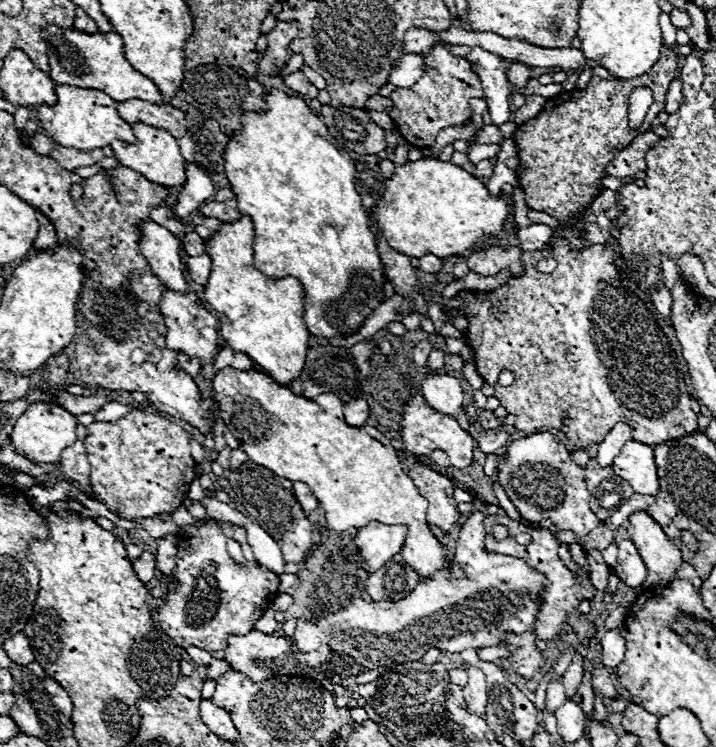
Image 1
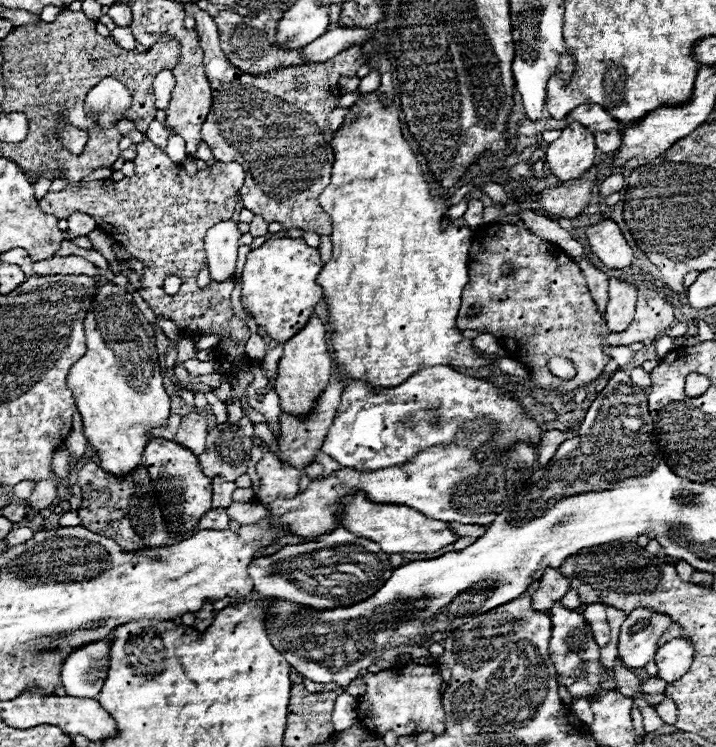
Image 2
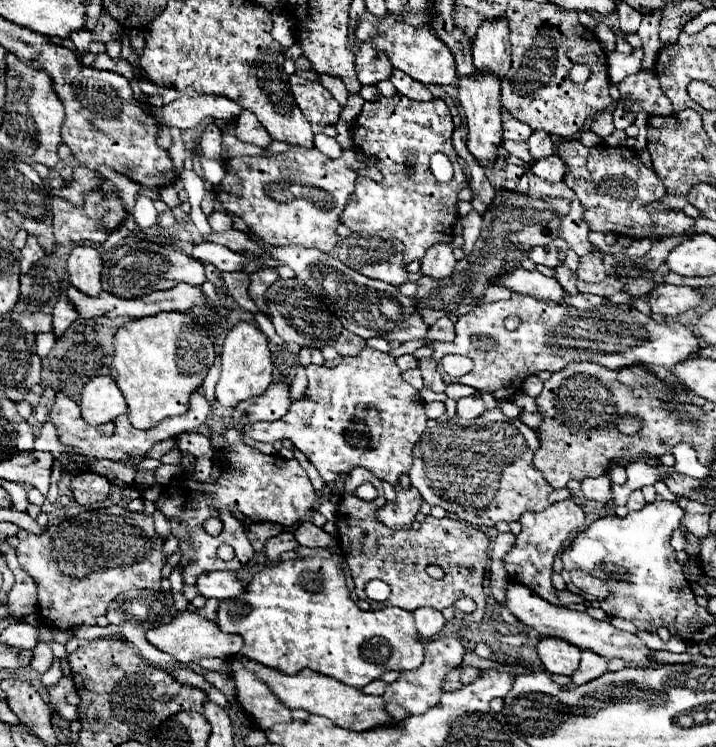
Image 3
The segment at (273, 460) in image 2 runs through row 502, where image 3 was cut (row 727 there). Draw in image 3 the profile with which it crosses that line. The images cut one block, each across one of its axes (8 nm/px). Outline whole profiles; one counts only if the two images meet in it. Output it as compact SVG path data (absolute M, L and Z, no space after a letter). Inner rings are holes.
M334 558L286 560L262 568L248 584L244 594L218 604L216 624L224 634L238 634L244 638L242 650L232 658L232 662L236 662L236 666L232 668L232 678L236 682L236 700L242 706L242 710L252 718L252 722L262 730L268 730L280 722L292 722L292 716L290 710L282 706L282 702L267 685L256 678L256 674L240 666L240 658L248 658L268 668L276 668L282 674L296 674L298 670L312 668L314 672L332 676L354 688L364 688L388 670L414 670L424 660L424 648L422 640L418 640L412 612L402 608L382 608L374 612L360 610L350 598L344 572Z

